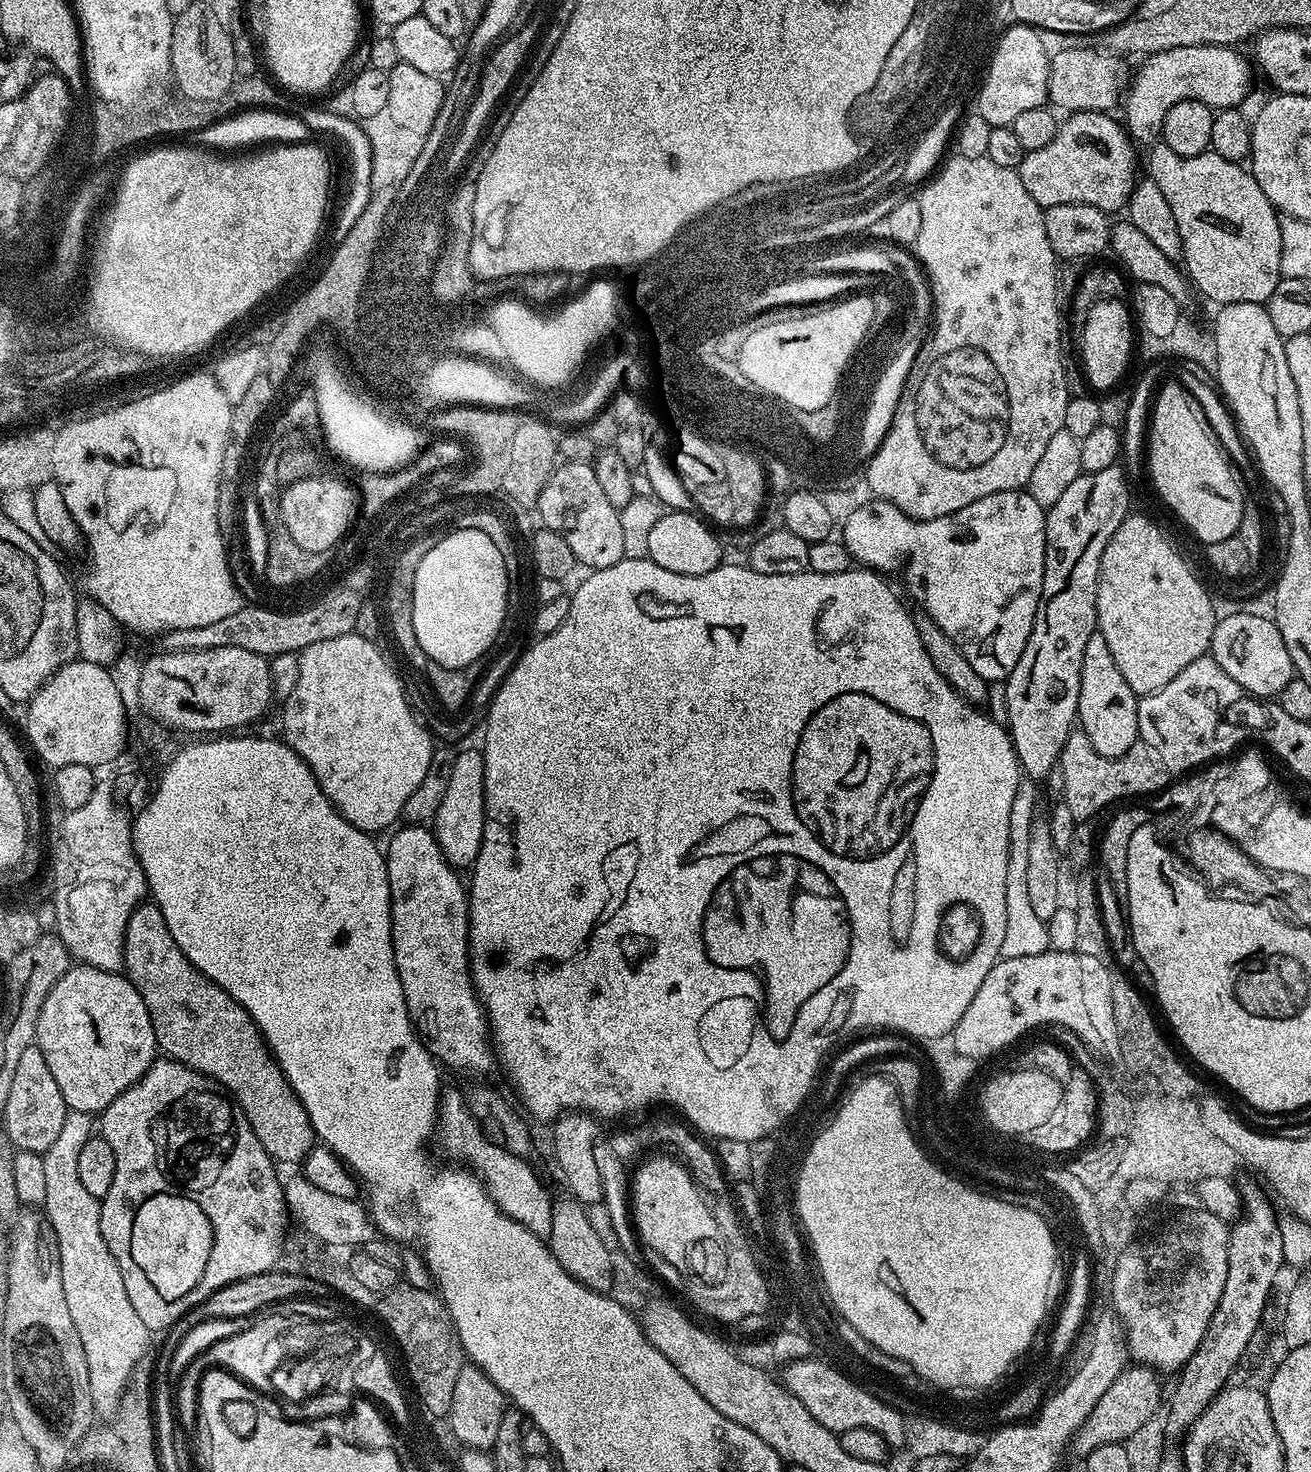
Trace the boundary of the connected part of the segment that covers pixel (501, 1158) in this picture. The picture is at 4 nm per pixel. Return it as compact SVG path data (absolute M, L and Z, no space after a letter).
M463 1095L448 1096L441 1099L438 1109L438 1140L444 1143L444 1148L452 1156L472 1164L471 1171L488 1189L488 1197L499 1206L512 1220L517 1220L532 1233L541 1238L547 1237L552 1229L553 1197L548 1197L534 1169L523 1156L510 1154L502 1146L492 1143L484 1135L484 1129L477 1124L476 1119L468 1111Z

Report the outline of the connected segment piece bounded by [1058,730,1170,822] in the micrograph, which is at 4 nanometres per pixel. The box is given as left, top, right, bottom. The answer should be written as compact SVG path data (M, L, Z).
M1079 730L1068 733L1066 746L1062 746L1062 754L1058 765L1058 776L1064 783L1062 802L1074 814L1077 822L1091 821L1095 812L1103 810L1107 804L1115 800L1124 800L1127 796L1144 796L1147 792L1162 793L1169 787L1170 773L1158 755L1154 746L1138 742L1126 750L1121 756L1103 756L1090 746L1090 738Z

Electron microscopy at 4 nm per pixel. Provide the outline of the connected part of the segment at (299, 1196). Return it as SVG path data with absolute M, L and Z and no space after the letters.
M296 1174L289 1181L286 1180L284 1185L284 1198L289 1209L295 1217L299 1216L305 1228L312 1234L311 1237L343 1250L362 1248L366 1242L377 1237L371 1215L363 1203L357 1203L357 1199L335 1197L334 1194L319 1189L303 1174Z

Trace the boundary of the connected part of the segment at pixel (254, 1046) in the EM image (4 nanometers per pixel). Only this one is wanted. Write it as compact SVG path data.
M154 902L139 904L130 916L124 935L123 971L128 981L138 990L142 1002L146 1002L159 1051L165 1057L177 1060L187 1068L198 1070L211 1080L217 1080L234 1103L244 1111L258 1142L262 1142L266 1154L271 1156L273 1161L281 1165L299 1165L305 1160L308 1151L314 1146L312 1123L302 1102L294 1094L290 1082L286 1080L278 1062L268 1049L263 1034L241 1004L234 1002L234 998L230 998L230 994L226 994L222 986L206 978L206 974L197 970L190 958L182 954L178 942L174 942L174 934L170 934L170 926L166 926L166 918L162 918L162 910Z

